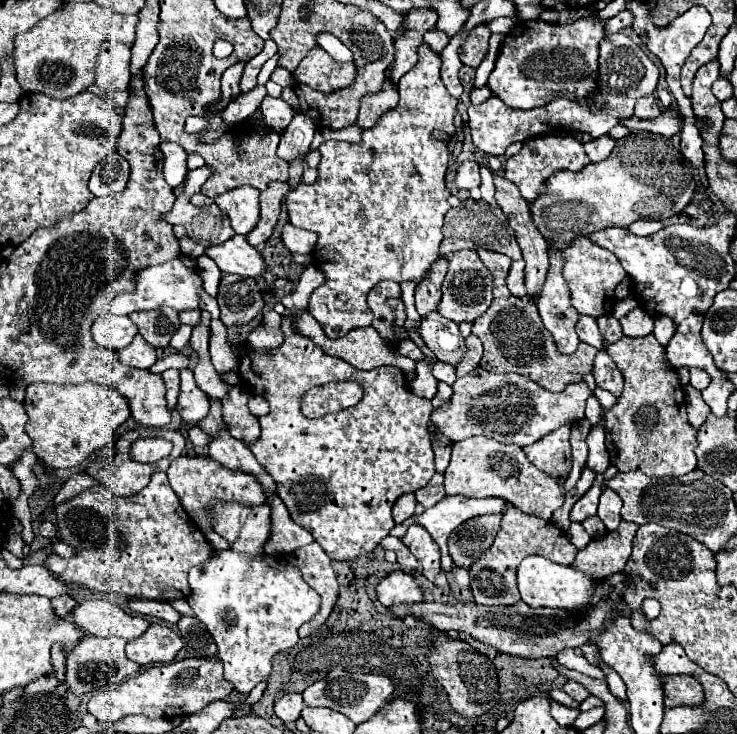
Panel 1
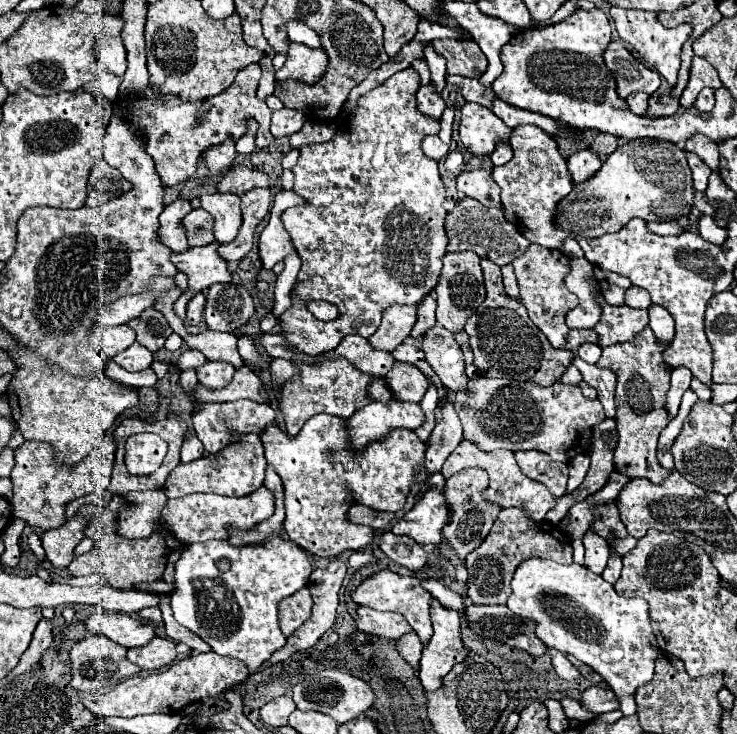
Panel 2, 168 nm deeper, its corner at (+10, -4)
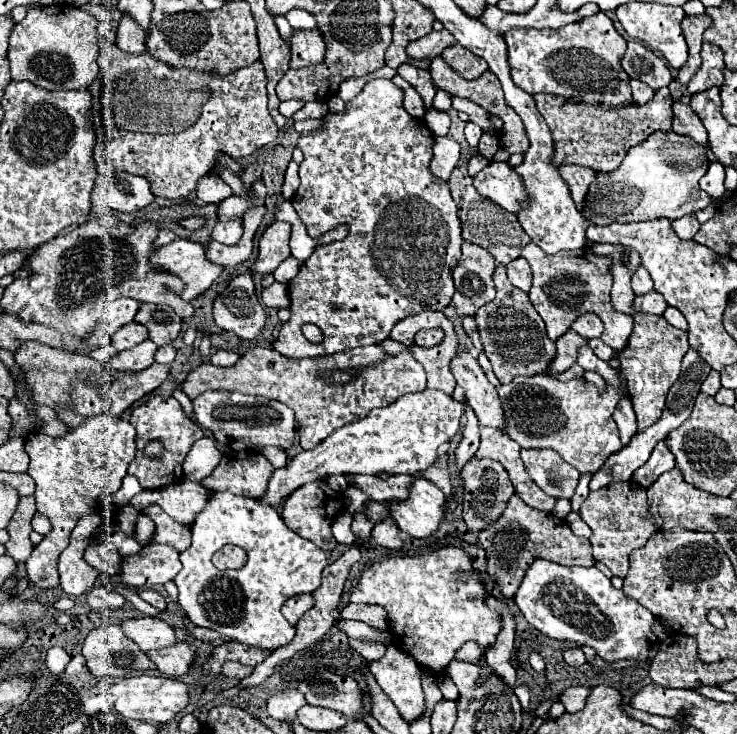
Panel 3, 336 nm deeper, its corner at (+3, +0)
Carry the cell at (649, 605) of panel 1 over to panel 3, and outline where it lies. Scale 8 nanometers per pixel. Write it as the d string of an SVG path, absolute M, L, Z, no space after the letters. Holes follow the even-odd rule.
M544 560L534 562L526 572L514 602L528 624L550 638L592 646L608 662L624 658L638 660L640 664L634 672L636 680L642 680L648 674L650 662L660 646L660 640L652 634L654 616L640 602L628 598L622 590L616 590L596 566L570 568Z

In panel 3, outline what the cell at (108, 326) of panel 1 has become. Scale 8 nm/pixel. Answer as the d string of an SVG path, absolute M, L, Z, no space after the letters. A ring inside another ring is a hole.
M130 322L116 332L114 346L116 346L118 352L122 352L122 350L128 350L128 348L144 342L146 338L148 338L148 330L138 322Z

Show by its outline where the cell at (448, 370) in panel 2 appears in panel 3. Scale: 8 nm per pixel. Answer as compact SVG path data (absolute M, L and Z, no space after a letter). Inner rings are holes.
M462 352L452 360L452 374L458 386L464 390L464 396L472 406L474 414L478 416L480 426L492 426L504 430L506 420L498 392L488 382L480 364L468 352Z

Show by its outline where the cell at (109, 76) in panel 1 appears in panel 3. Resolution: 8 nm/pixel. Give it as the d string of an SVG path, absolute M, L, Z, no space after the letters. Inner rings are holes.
M124 14L118 24L120 50L130 52L130 54L140 54L140 52L144 52L144 42L146 42L144 28L140 24L136 24L136 20L128 18L128 14Z

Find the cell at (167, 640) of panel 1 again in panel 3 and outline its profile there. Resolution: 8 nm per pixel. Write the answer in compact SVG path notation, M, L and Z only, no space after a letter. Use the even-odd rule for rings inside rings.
M178 642L176 646L170 646L164 650L152 650L152 652L148 652L148 656L156 664L156 668L168 678L188 674L196 660L194 648L190 648L184 642Z

